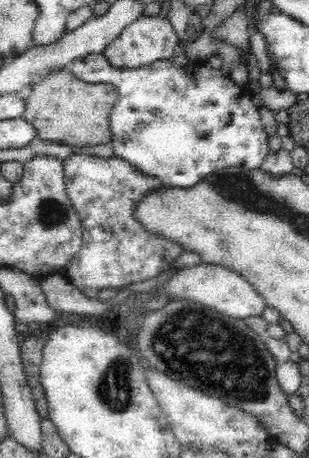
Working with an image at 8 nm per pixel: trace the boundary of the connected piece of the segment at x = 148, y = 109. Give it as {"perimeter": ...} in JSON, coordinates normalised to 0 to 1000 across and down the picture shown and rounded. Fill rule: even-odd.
{"perimeter":[[[288,116],[269,127],[249,127],[230,138],[230,155],[249,170],[259,170],[269,179],[301,183],[353,183],[366,186],[379,194],[379,223],[353,249],[359,290],[369,293],[356,310],[359,325],[369,341],[379,341],[392,349],[405,349],[414,358],[434,362],[456,378],[472,384],[495,384],[524,397],[528,404],[553,410],[618,410],[654,397],[673,382],[689,382],[696,376],[715,373],[728,367],[770,365],[790,371],[822,371],[845,365],[854,349],[874,336],[874,299],[858,290],[858,279],[845,271],[845,255],[838,253],[835,231],[819,227],[812,214],[819,201],[799,186],[773,186],[751,179],[744,170],[735,170],[731,162],[718,162],[709,151],[683,148],[676,140],[654,138],[644,148],[625,148],[625,153],[602,153],[595,144],[573,144],[553,138],[550,131],[502,131],[495,140],[476,140],[456,148],[398,151],[385,146],[366,146],[353,138],[353,129],[333,120],[333,116]]]}

